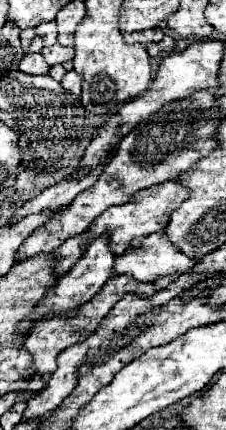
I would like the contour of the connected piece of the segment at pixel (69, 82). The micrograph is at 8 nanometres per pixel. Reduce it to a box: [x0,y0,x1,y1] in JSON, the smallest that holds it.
[61,69,81,95]

